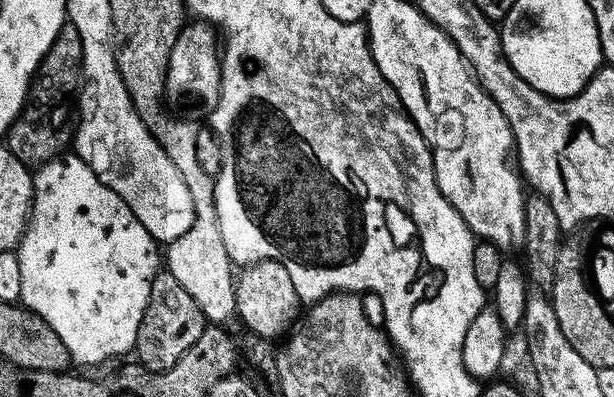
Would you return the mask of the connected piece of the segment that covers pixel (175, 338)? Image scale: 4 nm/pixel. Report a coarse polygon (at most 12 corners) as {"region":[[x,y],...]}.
{"region":[[161,270],[135,358],[168,371],[202,337],[198,301]]}

